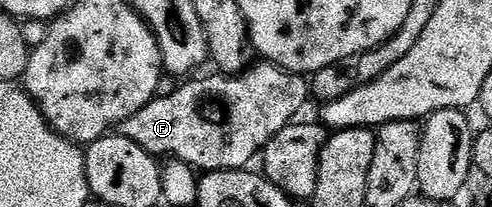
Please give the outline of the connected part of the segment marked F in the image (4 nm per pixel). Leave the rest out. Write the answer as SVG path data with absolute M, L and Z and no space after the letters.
M255 63L234 75L214 76L203 77L200 81L187 79L180 84L184 84L180 89L156 95L148 105L141 107L141 111L129 115L129 119L117 126L118 136L137 143L137 147L156 159L174 159L191 166L195 171L217 173L221 169L246 170L250 166L247 164L262 149L264 152L275 136L298 118L295 116L302 111L303 104L309 101L309 81L306 76L288 73L270 63Z

